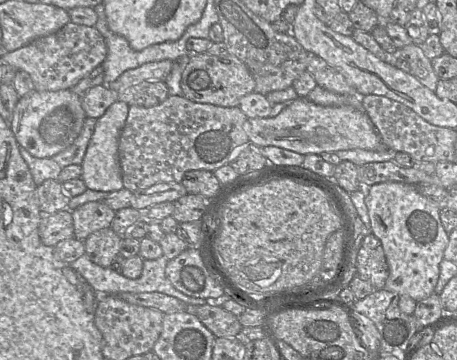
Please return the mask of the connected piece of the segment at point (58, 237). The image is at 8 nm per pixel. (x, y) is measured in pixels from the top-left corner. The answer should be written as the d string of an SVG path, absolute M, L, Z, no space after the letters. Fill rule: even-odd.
M60 210L43 215L39 224L39 236L46 246L54 247L58 242L74 237L72 211Z

